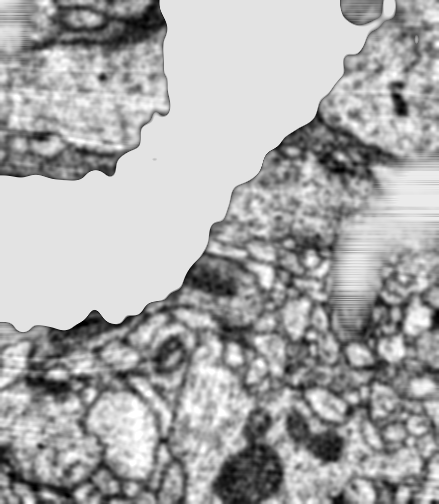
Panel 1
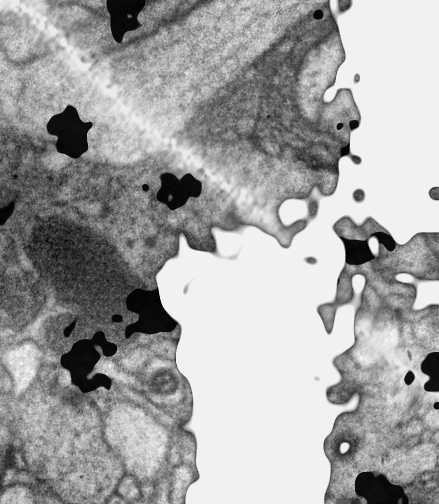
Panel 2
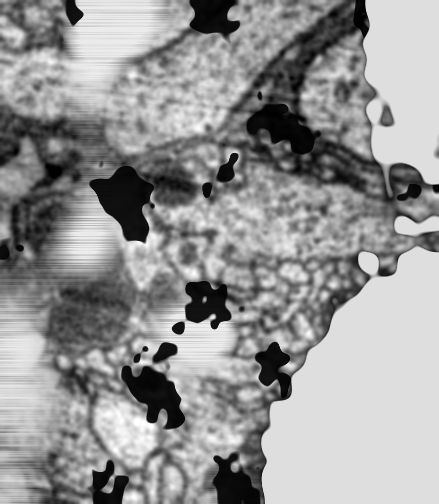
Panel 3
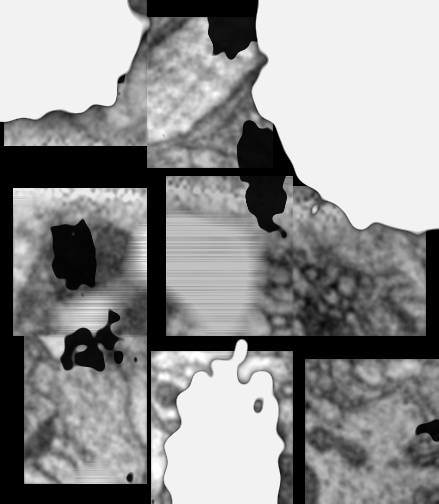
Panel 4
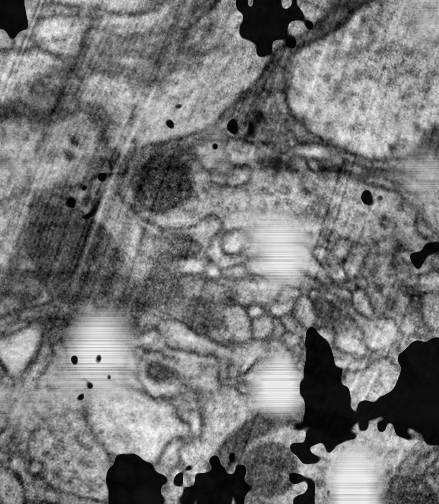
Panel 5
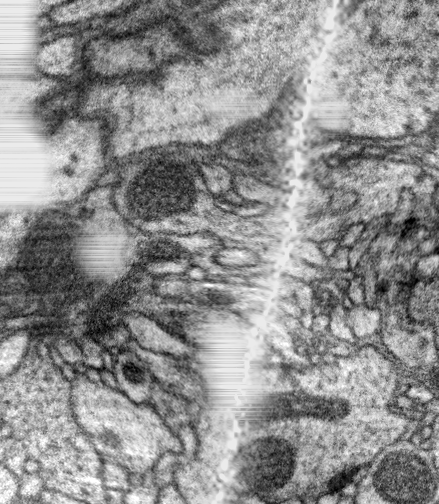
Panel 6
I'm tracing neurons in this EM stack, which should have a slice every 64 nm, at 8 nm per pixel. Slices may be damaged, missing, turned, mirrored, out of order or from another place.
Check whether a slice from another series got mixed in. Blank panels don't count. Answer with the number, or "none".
none

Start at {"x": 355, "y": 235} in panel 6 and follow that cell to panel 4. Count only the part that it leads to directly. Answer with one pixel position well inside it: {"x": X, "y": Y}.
{"x": 326, "y": 279}

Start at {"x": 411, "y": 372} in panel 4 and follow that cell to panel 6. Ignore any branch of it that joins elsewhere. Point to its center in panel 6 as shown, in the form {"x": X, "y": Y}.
{"x": 364, "y": 321}

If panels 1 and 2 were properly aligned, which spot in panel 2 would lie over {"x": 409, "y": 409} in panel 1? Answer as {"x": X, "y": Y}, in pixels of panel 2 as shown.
{"x": 428, "y": 403}

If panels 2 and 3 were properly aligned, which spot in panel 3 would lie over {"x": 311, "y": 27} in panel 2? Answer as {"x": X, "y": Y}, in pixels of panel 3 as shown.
{"x": 318, "y": 32}

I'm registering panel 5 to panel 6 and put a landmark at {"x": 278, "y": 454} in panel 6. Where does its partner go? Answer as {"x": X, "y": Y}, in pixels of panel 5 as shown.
{"x": 279, "y": 460}

